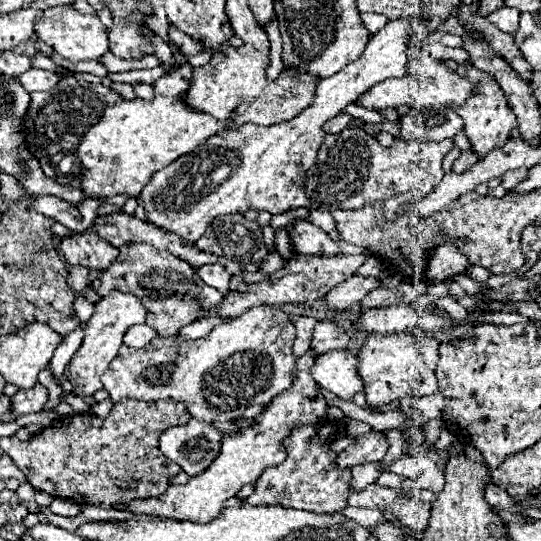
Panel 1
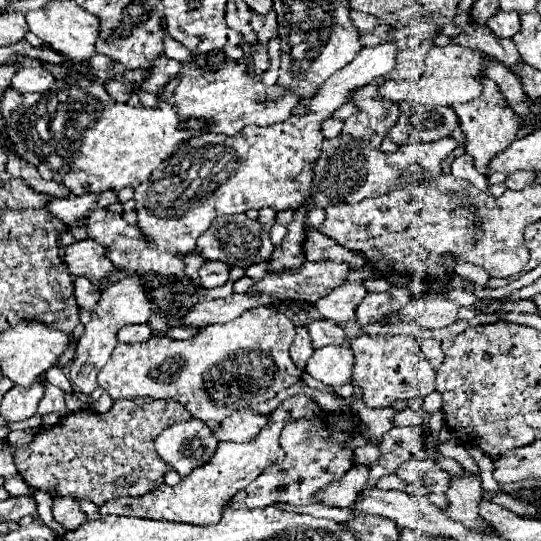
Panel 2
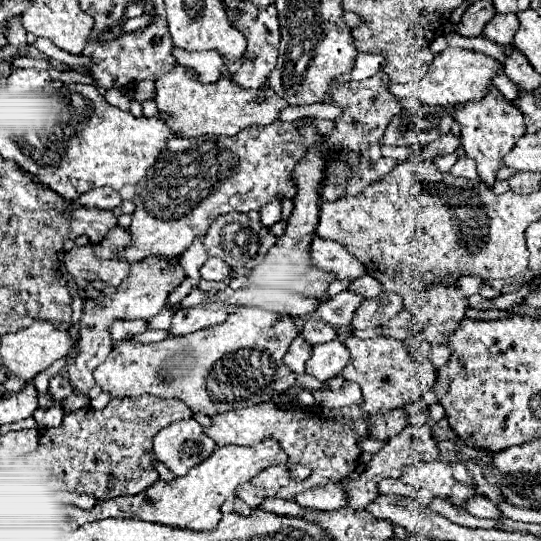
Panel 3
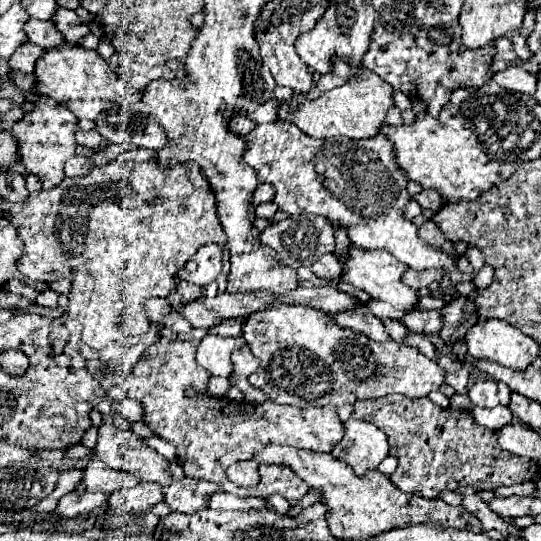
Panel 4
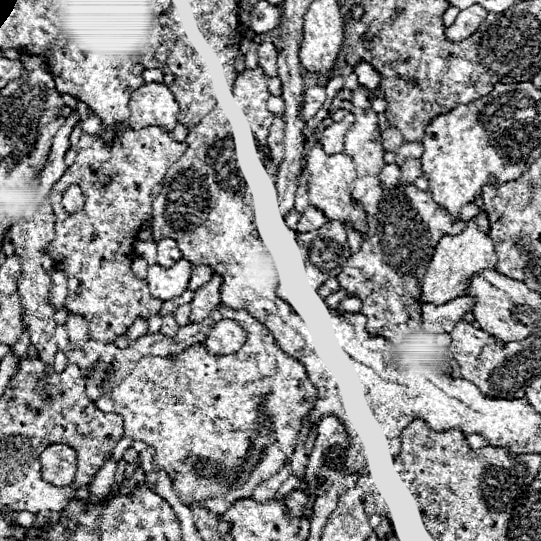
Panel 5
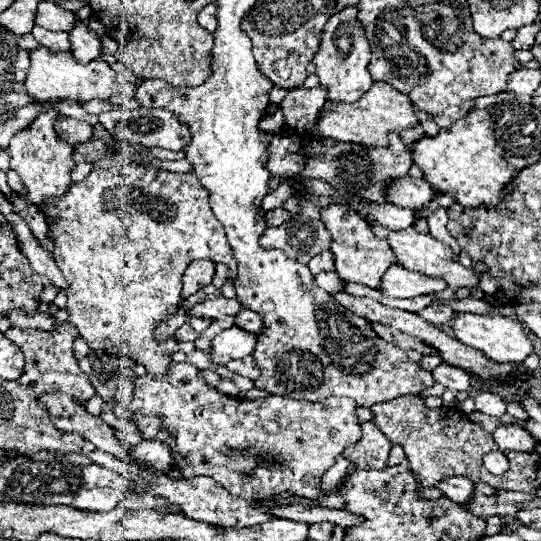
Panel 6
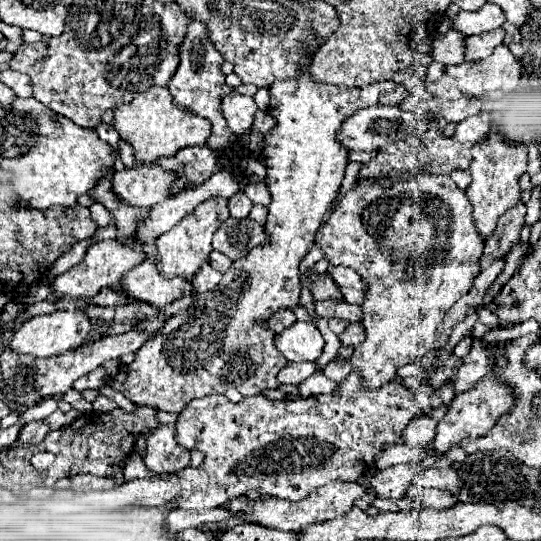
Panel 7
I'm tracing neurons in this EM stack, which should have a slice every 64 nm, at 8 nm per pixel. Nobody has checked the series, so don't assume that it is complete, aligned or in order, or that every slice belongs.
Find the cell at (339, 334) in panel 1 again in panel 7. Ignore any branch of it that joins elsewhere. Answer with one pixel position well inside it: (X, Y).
(279, 321)

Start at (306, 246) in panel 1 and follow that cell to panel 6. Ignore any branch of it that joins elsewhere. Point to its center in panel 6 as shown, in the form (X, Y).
(198, 274)

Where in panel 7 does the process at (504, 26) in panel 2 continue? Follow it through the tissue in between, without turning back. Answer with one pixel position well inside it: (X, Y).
(478, 48)

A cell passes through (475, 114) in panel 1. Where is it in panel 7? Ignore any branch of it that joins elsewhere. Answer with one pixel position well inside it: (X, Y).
(496, 169)

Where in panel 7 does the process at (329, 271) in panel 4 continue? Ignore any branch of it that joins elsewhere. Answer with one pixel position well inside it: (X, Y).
(219, 261)

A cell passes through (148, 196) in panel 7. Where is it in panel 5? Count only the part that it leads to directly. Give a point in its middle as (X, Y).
(409, 171)

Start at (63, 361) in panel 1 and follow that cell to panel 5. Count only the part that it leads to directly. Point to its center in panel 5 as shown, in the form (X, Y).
(264, 16)

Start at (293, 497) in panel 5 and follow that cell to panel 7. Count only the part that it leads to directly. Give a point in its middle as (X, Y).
(473, 129)

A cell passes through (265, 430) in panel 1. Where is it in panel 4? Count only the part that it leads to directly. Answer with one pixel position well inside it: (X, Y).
(359, 507)

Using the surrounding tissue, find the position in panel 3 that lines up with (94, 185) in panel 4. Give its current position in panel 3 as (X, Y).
(446, 185)

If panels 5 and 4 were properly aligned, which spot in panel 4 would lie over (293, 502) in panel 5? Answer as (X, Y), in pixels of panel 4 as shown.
(82, 137)

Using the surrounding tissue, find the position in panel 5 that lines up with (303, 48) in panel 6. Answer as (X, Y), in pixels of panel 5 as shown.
(492, 340)

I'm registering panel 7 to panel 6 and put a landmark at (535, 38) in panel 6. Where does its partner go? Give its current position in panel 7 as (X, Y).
(5, 38)

